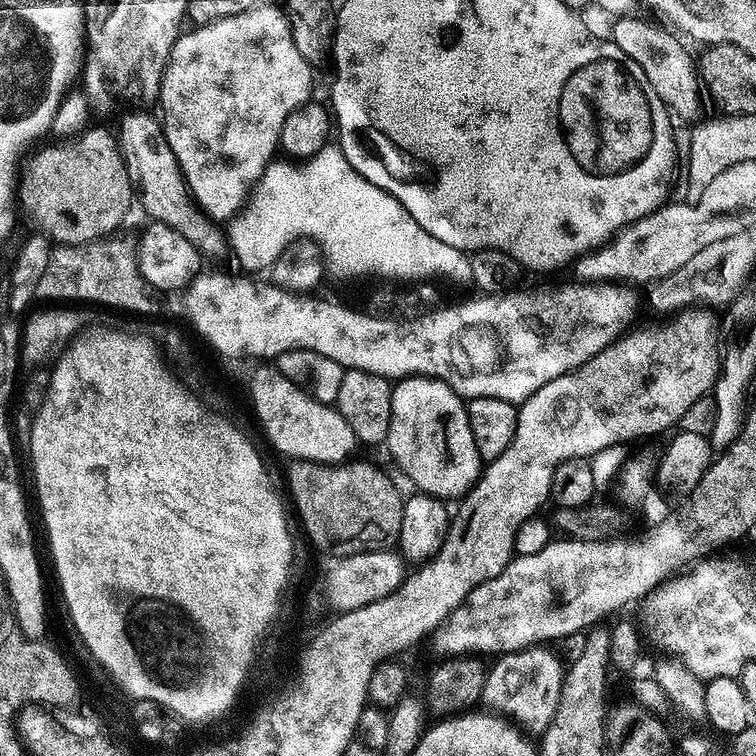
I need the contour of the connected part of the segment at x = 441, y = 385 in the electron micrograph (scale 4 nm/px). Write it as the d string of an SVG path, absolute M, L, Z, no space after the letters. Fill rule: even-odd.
M409 376L407 380L395 381L392 389L392 422L391 430L388 432L386 448L392 451L393 456L404 466L408 471L409 476L416 482L421 493L437 498L449 498L448 496L463 497L474 487L476 481L482 475L482 461L478 454L478 446L474 446L474 434L470 430L470 418L468 417L468 406L463 396L459 396L453 388L448 386L446 382L441 380L431 380L428 376Z

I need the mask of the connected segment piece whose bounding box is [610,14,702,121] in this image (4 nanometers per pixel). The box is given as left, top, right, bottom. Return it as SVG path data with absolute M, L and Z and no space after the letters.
M637 15L617 16L611 21L612 43L629 56L646 74L650 86L654 86L654 94L662 98L665 108L673 117L681 116L684 120L695 121L700 112L700 96L702 100L702 85L697 69L694 67L694 56L680 45L681 37L673 34L667 27L659 28L646 20L638 20Z

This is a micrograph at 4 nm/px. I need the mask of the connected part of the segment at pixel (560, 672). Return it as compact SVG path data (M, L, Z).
M533 646L523 648L521 652L505 652L497 659L500 661L496 665L491 665L488 677L484 680L483 703L488 703L485 705L491 711L519 722L529 733L544 733L560 706L566 664L550 649L548 646Z

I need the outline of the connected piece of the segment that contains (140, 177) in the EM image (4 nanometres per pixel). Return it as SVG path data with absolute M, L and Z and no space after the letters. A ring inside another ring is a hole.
M128 112L121 118L120 132L118 131L120 153L126 162L126 170L130 174L139 207L140 204L144 207L149 221L178 230L178 234L182 234L186 242L199 250L201 257L208 259L209 256L216 260L223 252L229 251L228 237L222 231L221 225L208 219L192 199L188 183L178 166L178 158L174 158L174 150L170 150L170 142L166 142L161 121L153 116L148 112Z

